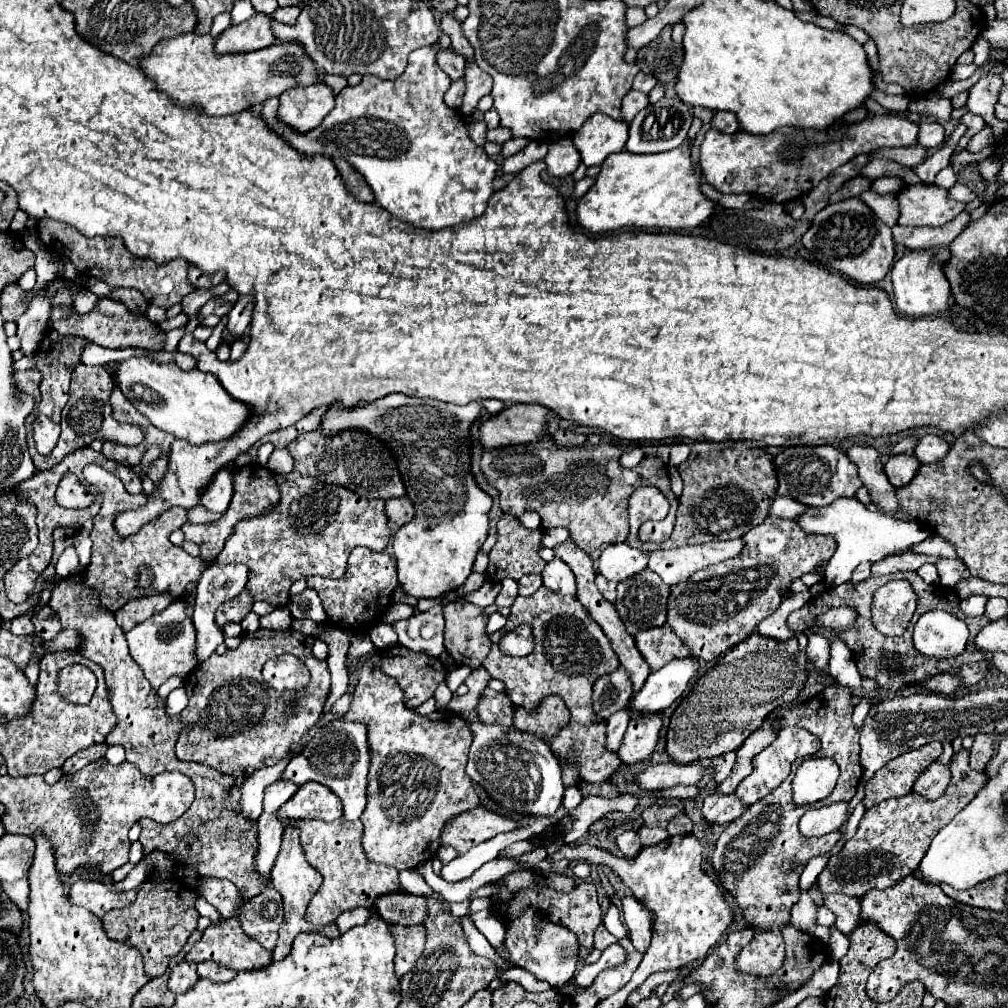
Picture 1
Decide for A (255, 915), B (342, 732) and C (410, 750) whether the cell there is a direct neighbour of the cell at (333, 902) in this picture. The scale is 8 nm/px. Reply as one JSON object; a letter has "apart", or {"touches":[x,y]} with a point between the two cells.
{"A":"apart","B":{"touches":[349,819]},"C":{"touches":[365,853]}}

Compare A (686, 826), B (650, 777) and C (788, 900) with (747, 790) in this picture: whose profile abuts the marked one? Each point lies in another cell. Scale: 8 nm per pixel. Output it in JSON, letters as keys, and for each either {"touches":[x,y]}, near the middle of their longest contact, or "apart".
{"A":"apart","B":"apart","C":{"touches":[780,784]}}

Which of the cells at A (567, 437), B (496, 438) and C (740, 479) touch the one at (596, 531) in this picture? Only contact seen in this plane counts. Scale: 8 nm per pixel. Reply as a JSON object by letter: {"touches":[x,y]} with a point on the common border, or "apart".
{"A":{"touches":[565,445]},"B":{"touches":[516,444]},"C":{"touches":[674,523]}}

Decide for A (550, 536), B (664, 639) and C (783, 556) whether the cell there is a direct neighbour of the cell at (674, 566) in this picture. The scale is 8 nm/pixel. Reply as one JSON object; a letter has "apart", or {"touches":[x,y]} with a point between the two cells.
{"A":"apart","B":"apart","C":{"touches":[711,565]}}

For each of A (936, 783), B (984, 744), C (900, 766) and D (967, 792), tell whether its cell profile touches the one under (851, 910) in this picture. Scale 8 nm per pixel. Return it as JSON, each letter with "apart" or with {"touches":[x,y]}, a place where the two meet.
{"A":"apart","B":"apart","C":"apart","D":{"touches":[844,893]}}

